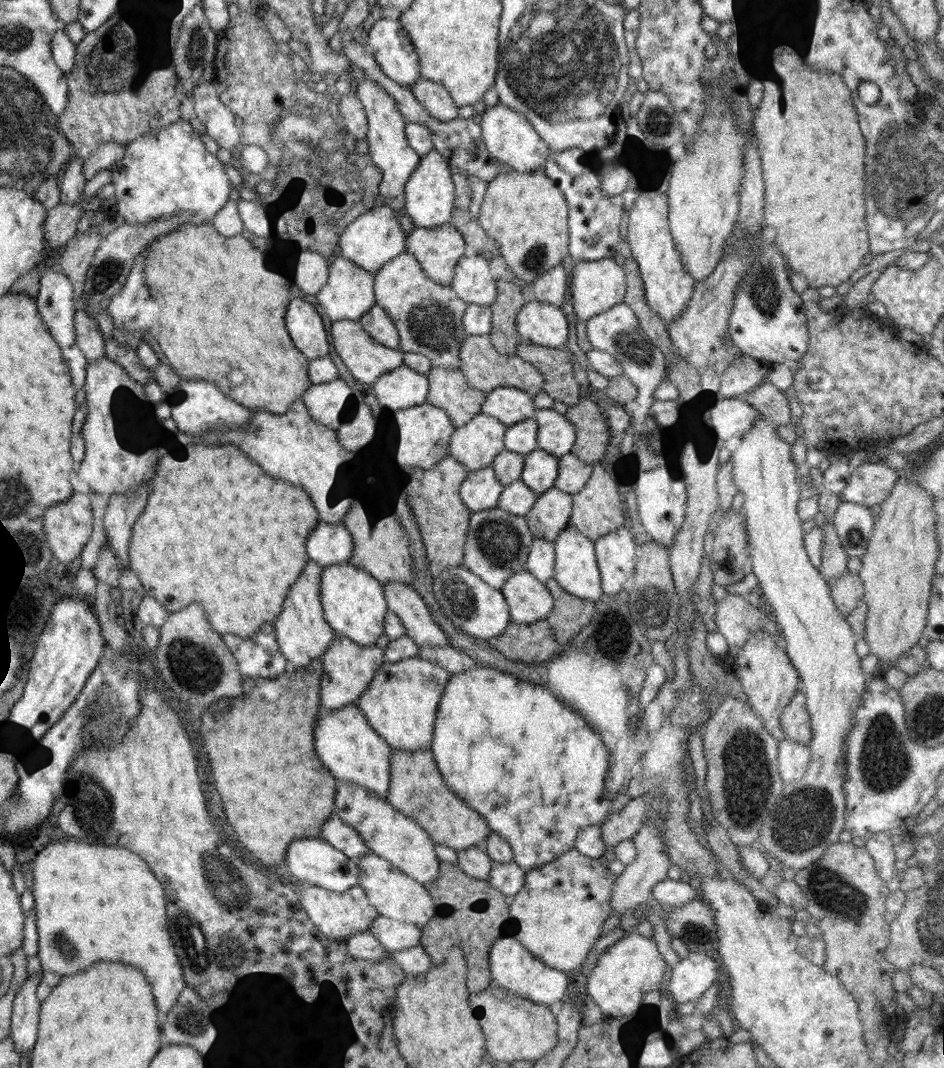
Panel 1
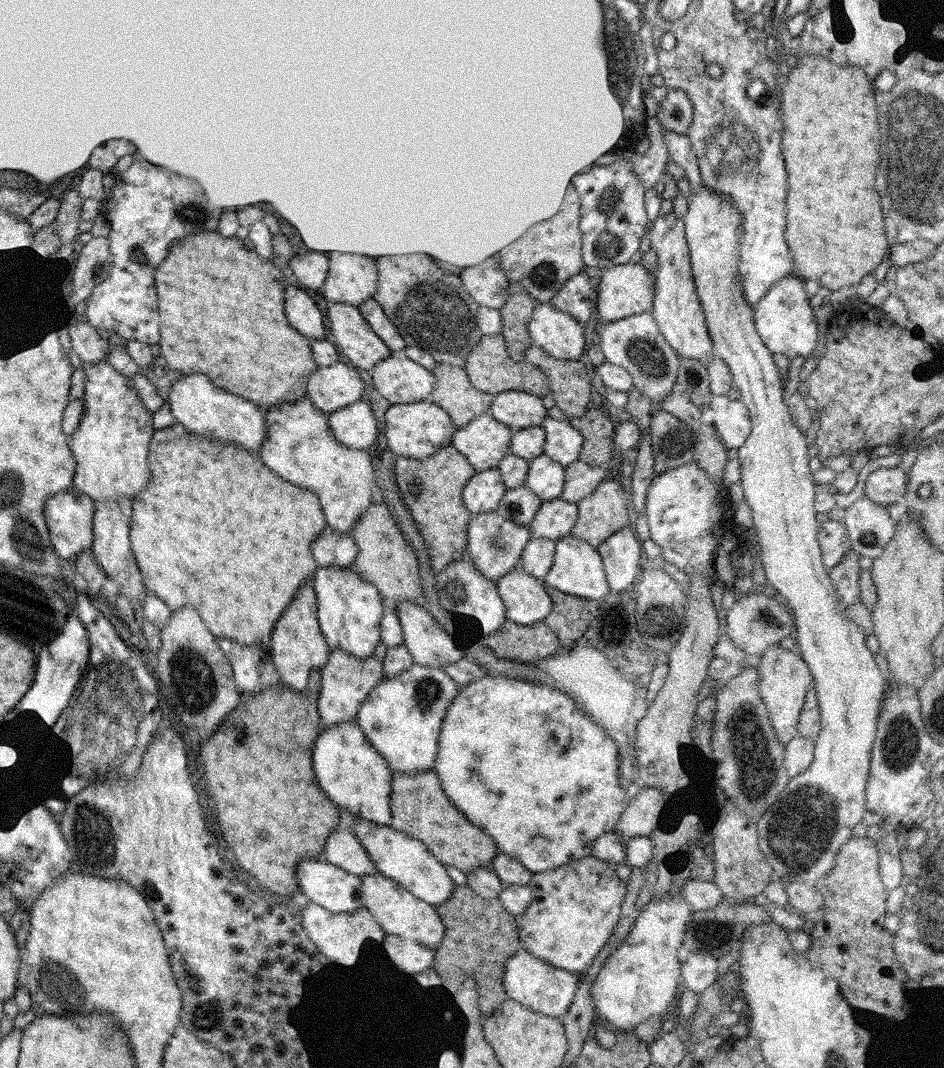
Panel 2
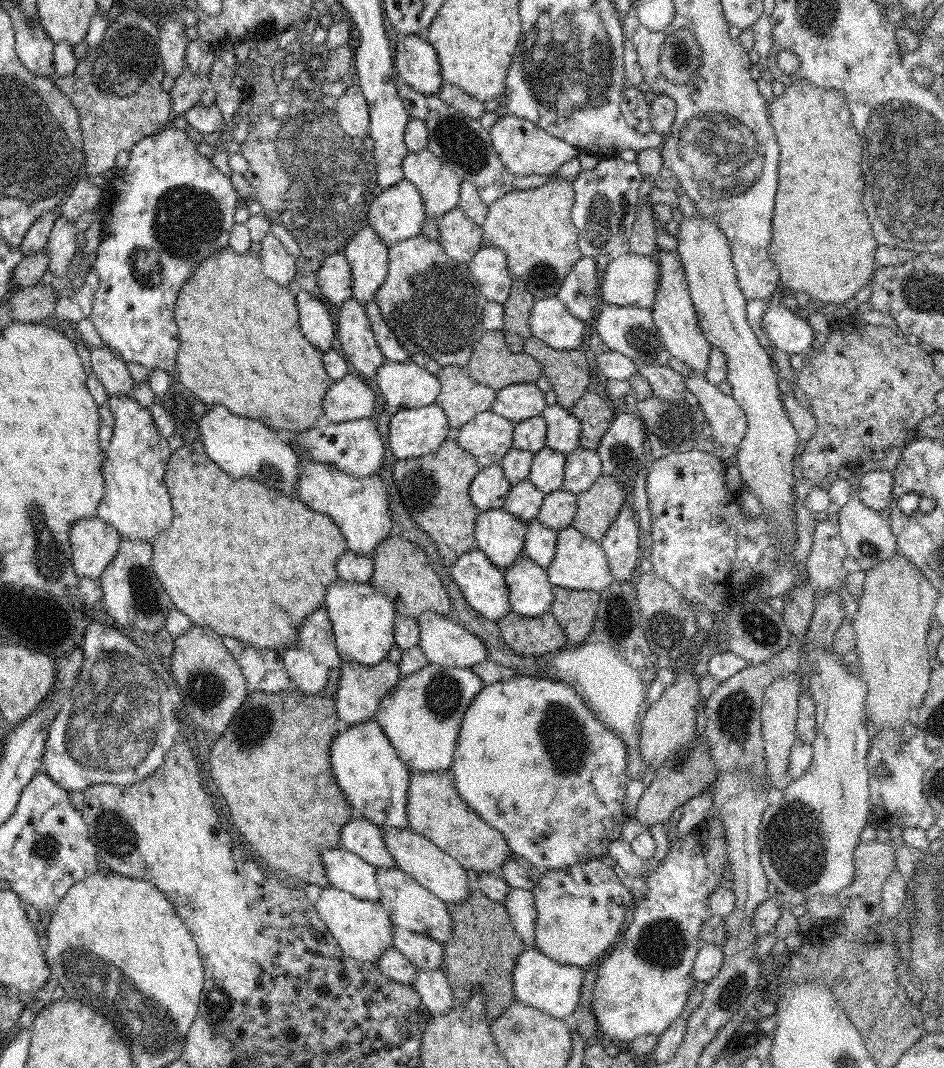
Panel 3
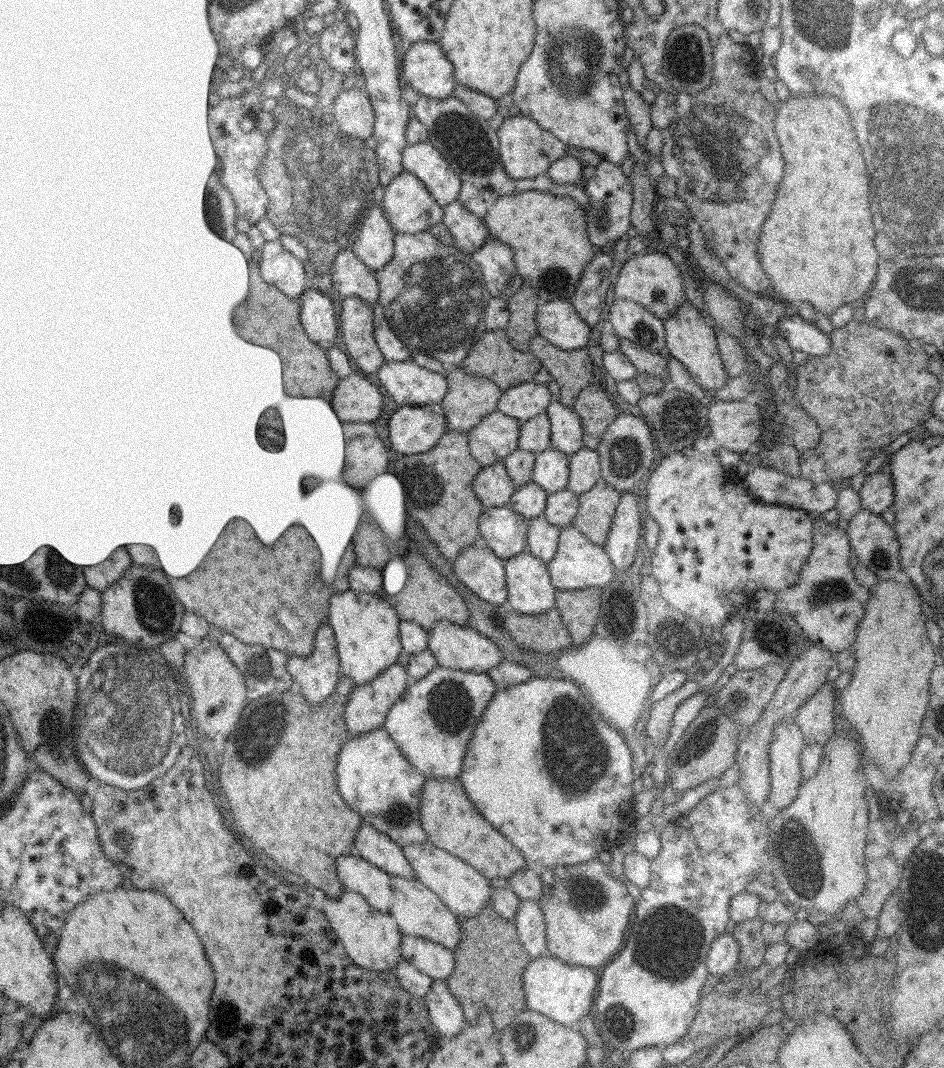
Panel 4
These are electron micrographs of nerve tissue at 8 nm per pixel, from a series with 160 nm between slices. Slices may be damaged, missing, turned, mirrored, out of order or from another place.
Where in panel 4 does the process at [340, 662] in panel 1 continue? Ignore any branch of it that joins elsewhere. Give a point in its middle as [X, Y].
[368, 706]

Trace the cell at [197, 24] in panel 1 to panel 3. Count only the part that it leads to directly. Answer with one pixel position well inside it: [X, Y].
[187, 92]

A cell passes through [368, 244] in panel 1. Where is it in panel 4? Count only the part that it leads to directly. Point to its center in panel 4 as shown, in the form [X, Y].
[411, 210]

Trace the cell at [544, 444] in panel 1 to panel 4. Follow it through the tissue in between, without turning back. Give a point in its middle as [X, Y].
[566, 428]

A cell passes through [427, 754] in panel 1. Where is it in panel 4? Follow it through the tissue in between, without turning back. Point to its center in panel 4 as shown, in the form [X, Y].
[447, 814]

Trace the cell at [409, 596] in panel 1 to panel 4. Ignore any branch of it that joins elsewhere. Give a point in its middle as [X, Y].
[457, 647]

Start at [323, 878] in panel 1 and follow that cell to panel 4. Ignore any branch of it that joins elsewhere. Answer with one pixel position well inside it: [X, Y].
[357, 875]

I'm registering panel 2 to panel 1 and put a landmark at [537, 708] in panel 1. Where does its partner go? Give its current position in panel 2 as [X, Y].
[532, 712]

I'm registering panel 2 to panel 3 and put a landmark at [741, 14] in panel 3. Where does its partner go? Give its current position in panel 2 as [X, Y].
[758, 3]

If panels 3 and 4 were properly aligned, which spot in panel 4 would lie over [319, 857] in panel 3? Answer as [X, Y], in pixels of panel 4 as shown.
[319, 857]

